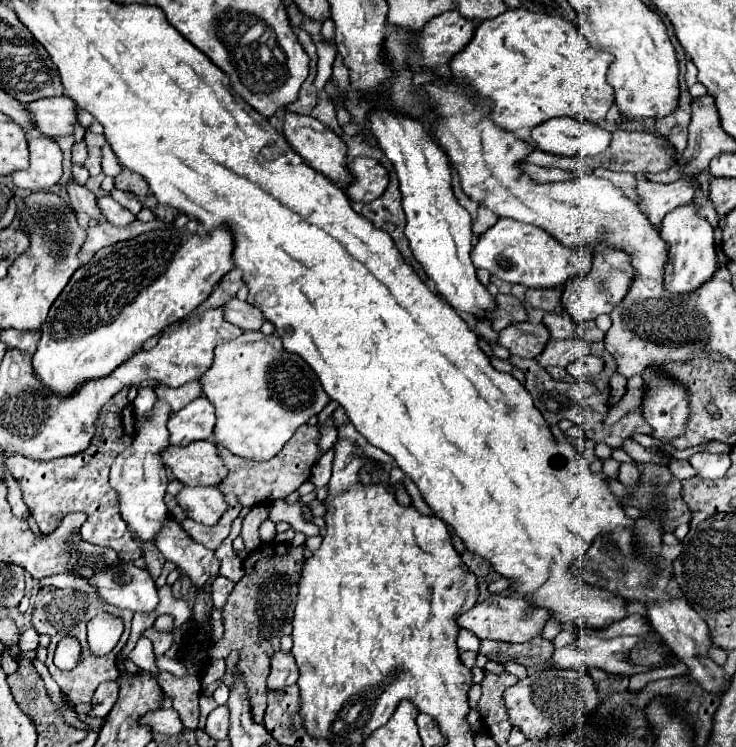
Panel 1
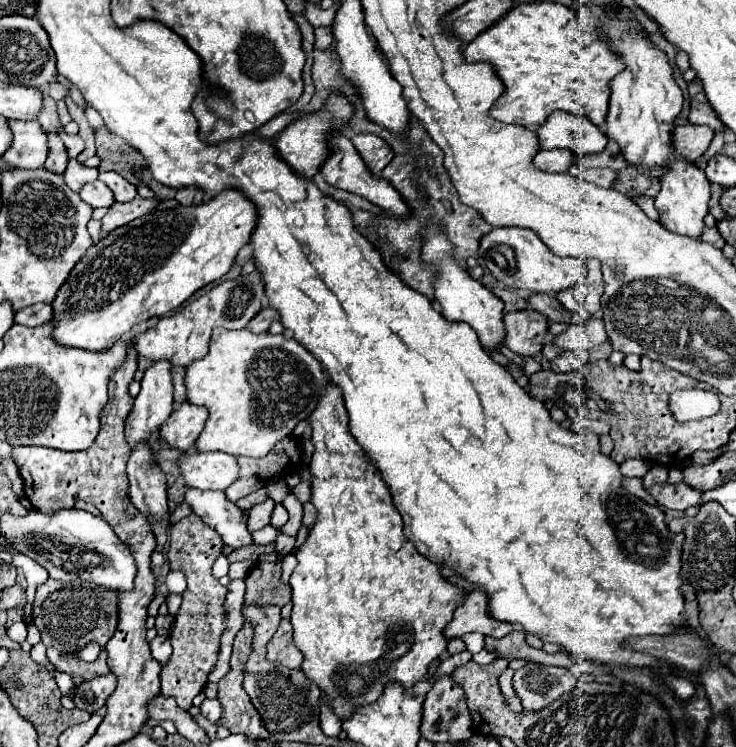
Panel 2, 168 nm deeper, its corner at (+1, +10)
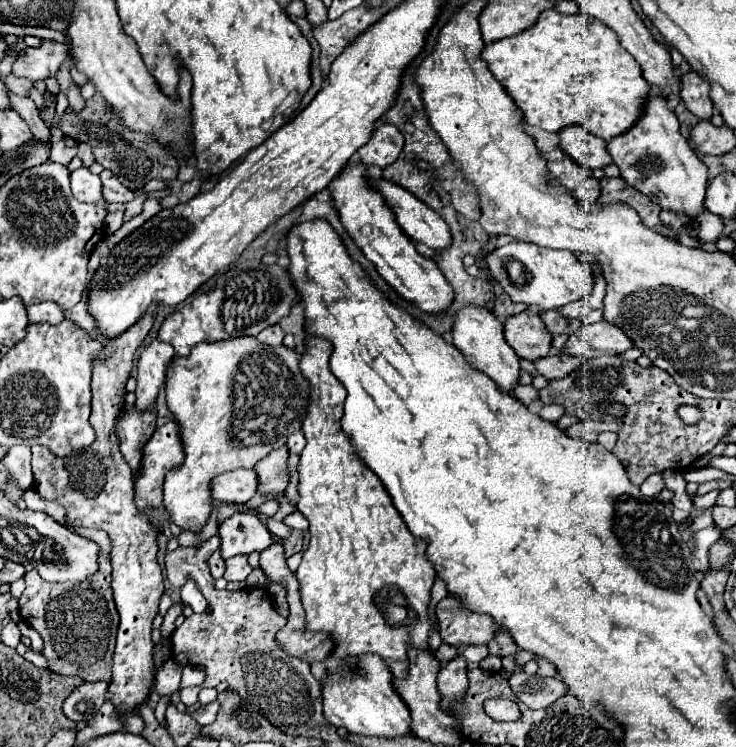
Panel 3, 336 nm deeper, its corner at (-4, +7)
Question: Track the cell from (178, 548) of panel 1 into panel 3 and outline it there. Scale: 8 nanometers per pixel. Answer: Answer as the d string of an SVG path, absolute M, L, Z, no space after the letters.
M124 405L120 419L116 421L116 437L120 439L120 453L130 463L132 471L140 467L140 447L148 441L148 435L156 429L154 411L138 411Z

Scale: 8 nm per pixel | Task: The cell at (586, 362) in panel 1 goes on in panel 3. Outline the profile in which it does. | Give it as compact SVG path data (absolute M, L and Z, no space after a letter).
M556 353L556 355L548 355L542 359L534 361L536 371L546 377L548 381L552 379L562 379L566 375L570 375L572 371L576 371L582 365L582 359L566 355L566 353Z

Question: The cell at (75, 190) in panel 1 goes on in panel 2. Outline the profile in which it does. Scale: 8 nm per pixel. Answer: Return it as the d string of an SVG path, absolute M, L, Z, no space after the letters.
M49 134L49 144L51 144L51 152L49 152L49 158L47 158L45 168L49 172L53 172L53 174L65 174L69 156L67 156L67 150L65 150L61 138L55 136L55 134Z

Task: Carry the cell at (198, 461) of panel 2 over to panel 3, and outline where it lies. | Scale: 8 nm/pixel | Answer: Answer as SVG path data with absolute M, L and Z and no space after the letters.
M236 469L212 481L212 495L222 503L248 503L258 491L258 477L252 469Z

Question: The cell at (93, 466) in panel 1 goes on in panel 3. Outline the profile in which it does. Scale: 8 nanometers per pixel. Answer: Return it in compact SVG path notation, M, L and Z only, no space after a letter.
M146 311L138 323L118 337L104 337L96 329L90 333L92 339L100 341L102 353L92 361L92 415L90 425L96 431L96 439L90 447L74 451L68 457L56 457L46 447L32 447L32 469L34 487L48 499L66 507L68 527L96 527L104 529L112 539L112 591L114 603L120 613L110 701L124 713L132 713L142 701L148 699L148 691L154 685L154 663L152 663L152 621L158 613L160 595L164 593L164 579L156 561L156 529L148 523L148 515L136 511L134 505L134 475L130 465L118 451L116 441L116 419L120 405L126 395L126 381L130 377L134 353L148 335L154 323L154 315Z

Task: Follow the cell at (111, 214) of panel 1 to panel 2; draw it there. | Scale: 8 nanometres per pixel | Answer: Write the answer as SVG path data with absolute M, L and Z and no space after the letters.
M95 180L95 182L89 182L81 188L81 200L85 200L91 208L111 208L115 204L115 198L113 198L113 192L101 182L101 180Z

